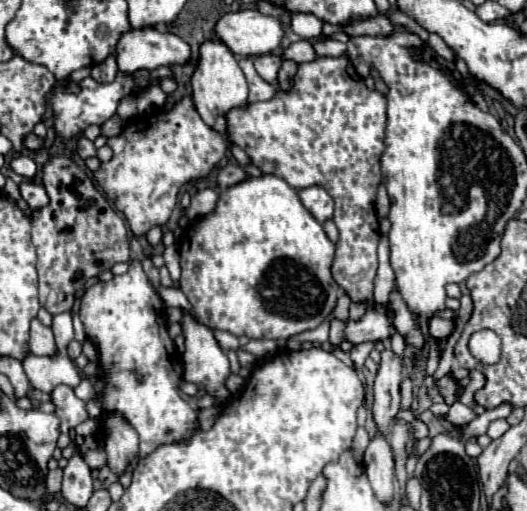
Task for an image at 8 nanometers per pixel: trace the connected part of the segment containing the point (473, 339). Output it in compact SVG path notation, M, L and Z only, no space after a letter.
M478 330L469 339L469 350L482 364L496 364L500 360L500 340L496 332Z

